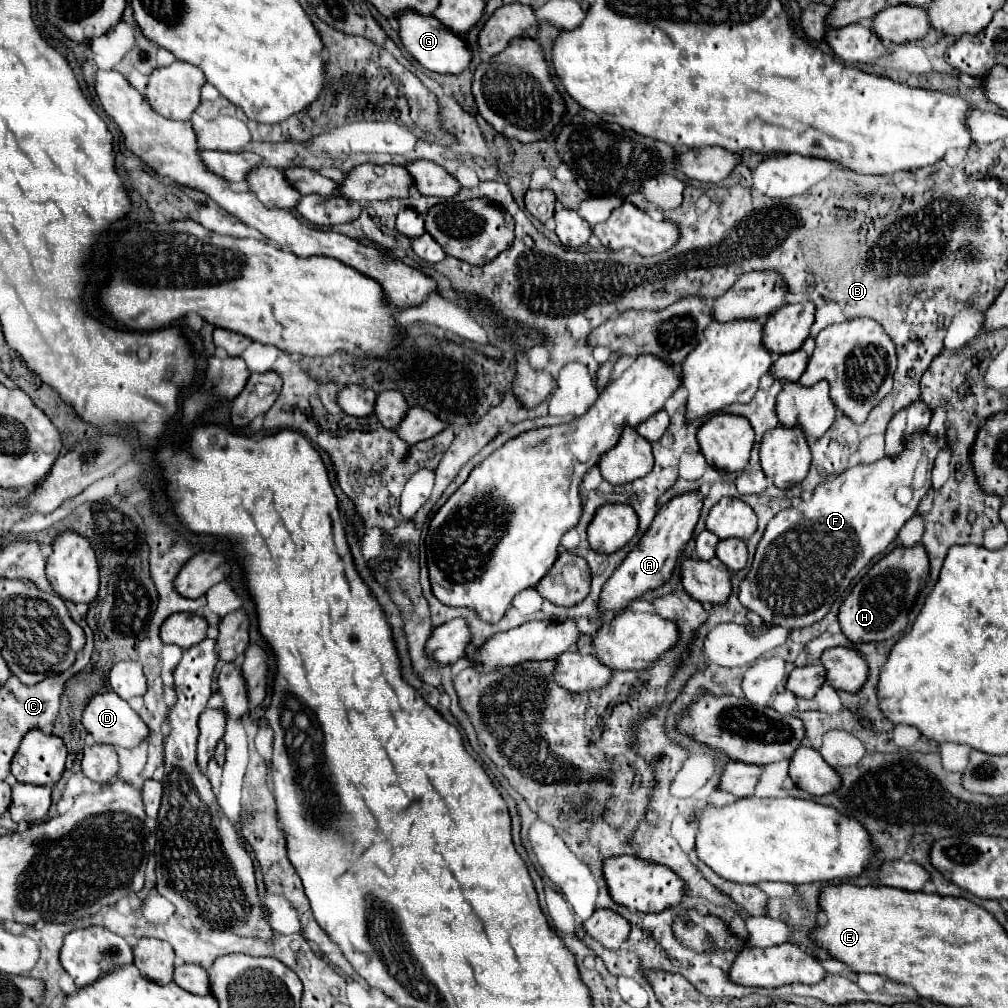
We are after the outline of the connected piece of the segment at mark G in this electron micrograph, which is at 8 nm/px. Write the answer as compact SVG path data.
M407 8L407 12L397 12L395 16L399 24L399 38L405 46L405 50L427 70L439 72L439 74L461 74L471 60L471 52L467 44L453 34L449 28L445 28L437 18L433 16L421 16L419 12L415 14L413 10Z

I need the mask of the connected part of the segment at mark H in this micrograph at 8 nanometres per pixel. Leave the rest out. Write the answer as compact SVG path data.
M919 544L911 548L895 548L883 556L871 570L855 584L851 594L839 608L841 632L849 642L881 642L897 636L907 626L907 614L929 574L929 558Z

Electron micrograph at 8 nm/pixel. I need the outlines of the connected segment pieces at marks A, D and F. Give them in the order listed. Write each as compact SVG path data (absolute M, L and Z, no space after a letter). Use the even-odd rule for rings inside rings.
M691 490L691 492L683 492L675 498L671 498L665 506L659 508L653 524L643 534L637 548L633 548L629 552L629 556L623 560L623 564L617 568L617 572L613 572L613 578L609 578L609 582L605 584L605 588L601 592L601 610L605 614L625 610L627 602L635 600L637 596L645 594L647 590L653 590L653 588L661 586L665 580L669 580L679 552L685 548L685 544L693 536L701 506L703 506L703 494L699 490Z
M115 692L95 694L89 700L81 722L97 744L135 748L147 736L147 726L143 720L139 720L131 706Z
M927 434L909 436L909 446L897 458L883 458L875 464L861 464L845 470L835 480L823 482L815 488L813 498L801 502L785 512L779 512L765 528L757 552L747 574L749 592L743 592L743 584L739 586L739 602L759 614L765 626L783 626L787 630L797 630L805 626L813 626L823 620L829 612L831 604L845 592L851 580L869 566L869 562L885 552L885 548L895 540L897 532L903 524L915 514L917 504L931 488L931 468L939 450L945 448L945 438L929 440ZM927 468L927 480L923 484L915 482L915 470Z

